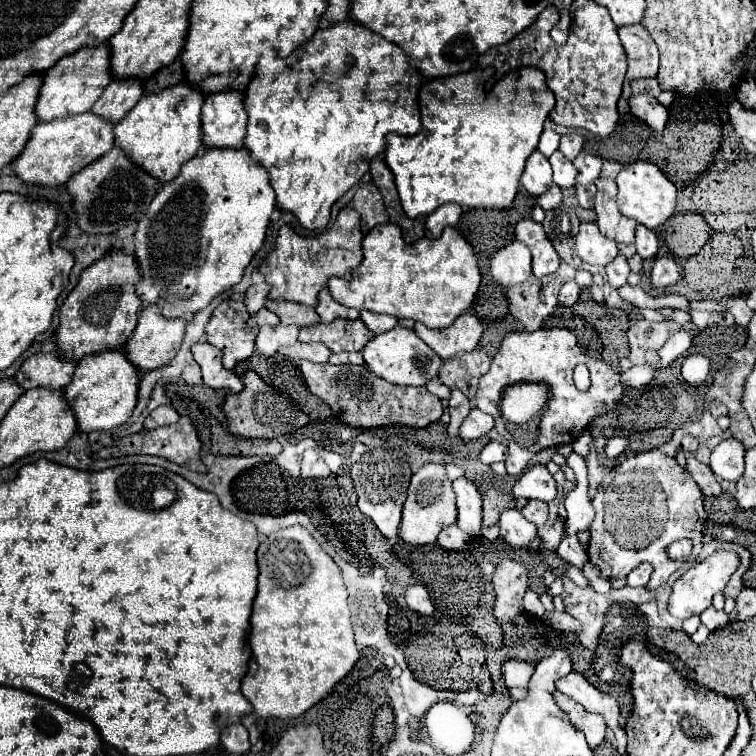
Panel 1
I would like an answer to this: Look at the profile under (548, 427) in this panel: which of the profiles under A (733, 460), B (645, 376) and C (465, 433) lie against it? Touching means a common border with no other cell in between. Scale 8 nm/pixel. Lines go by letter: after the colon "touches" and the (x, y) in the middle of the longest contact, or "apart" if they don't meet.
A: apart
B: touches (620, 381)
C: touches (488, 414)

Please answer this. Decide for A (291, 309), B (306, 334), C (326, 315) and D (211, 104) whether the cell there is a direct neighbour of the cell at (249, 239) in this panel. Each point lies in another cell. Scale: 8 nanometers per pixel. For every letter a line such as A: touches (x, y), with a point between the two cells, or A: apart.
A: apart
B: apart
C: apart
D: touches (224, 147)

